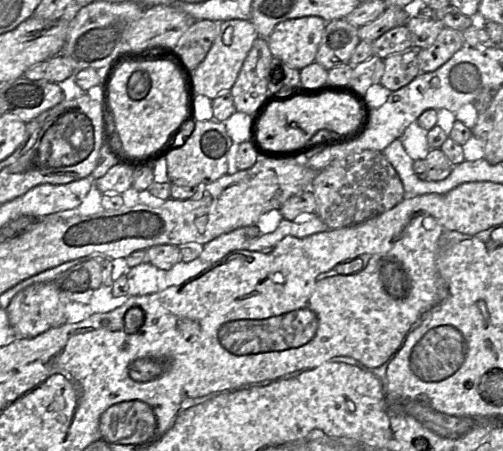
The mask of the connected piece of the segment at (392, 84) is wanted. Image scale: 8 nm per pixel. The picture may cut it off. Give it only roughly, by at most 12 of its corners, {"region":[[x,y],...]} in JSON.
{"region":[[418,50],[386,57],[380,84],[392,92],[421,73]]}

